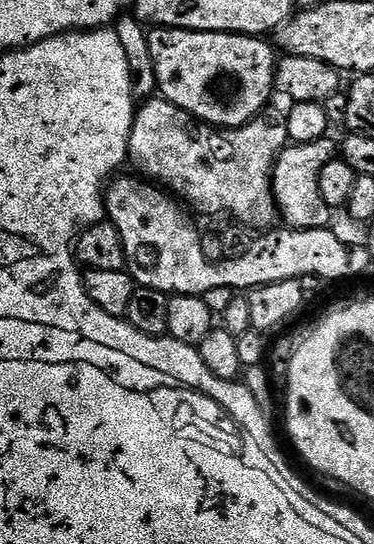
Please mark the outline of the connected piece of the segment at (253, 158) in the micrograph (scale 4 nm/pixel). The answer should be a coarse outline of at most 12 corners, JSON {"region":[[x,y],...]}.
{"region":[[168,98],[135,111],[140,175],[200,215],[277,222],[282,109],[224,130]]}

